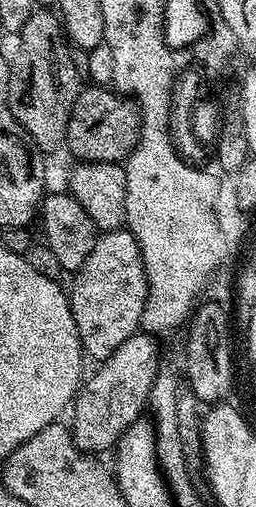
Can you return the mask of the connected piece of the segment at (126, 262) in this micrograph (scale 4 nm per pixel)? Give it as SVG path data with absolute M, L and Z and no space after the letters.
M127 229L98 234L91 257L83 261L72 279L73 288L70 286L67 294L82 352L93 361L111 357L111 353L115 353L127 337L137 333L141 325L149 292L141 247Z

